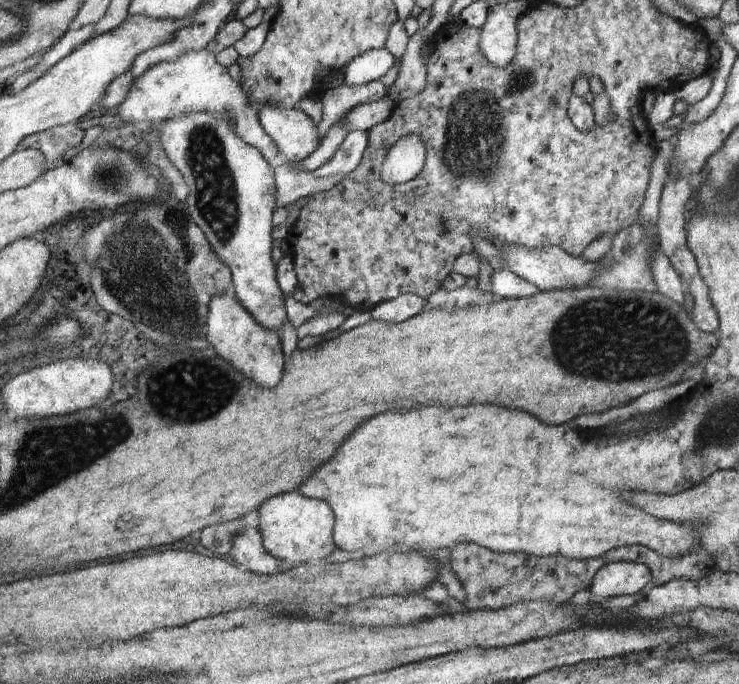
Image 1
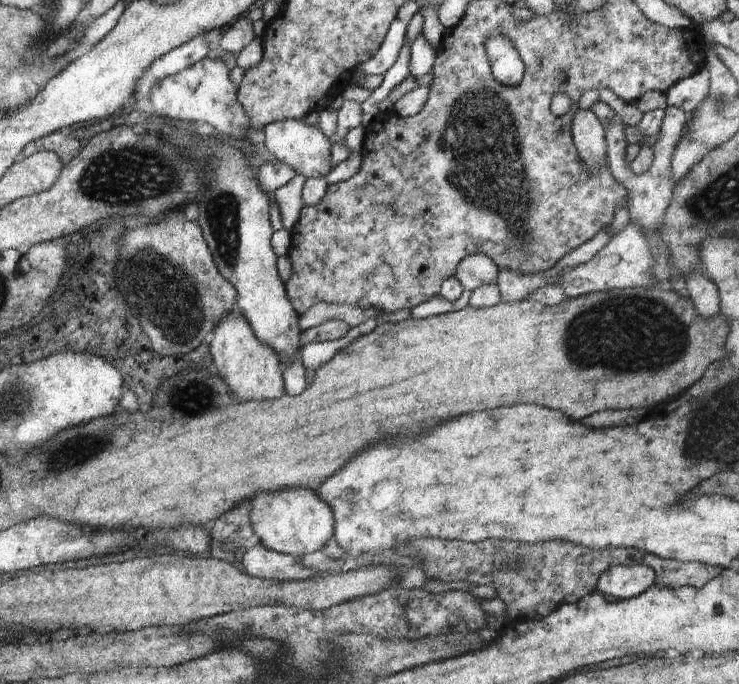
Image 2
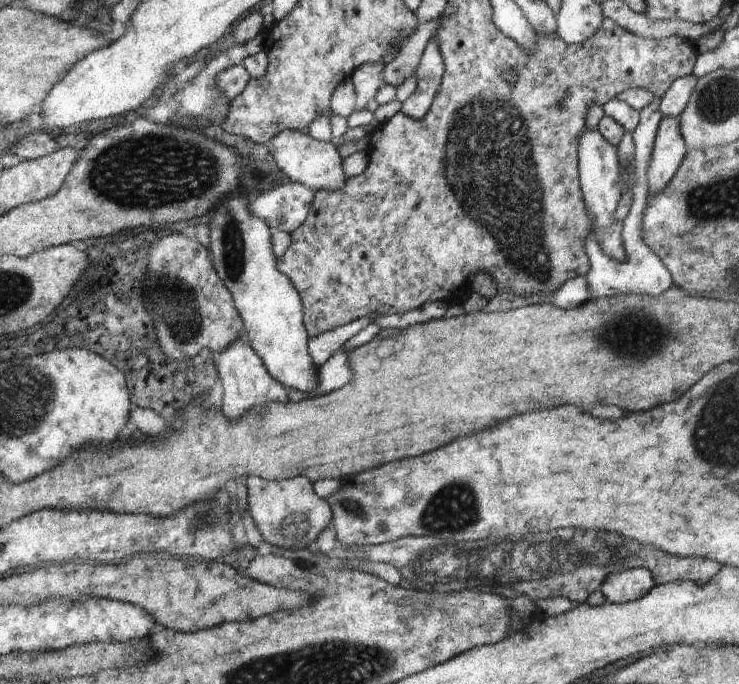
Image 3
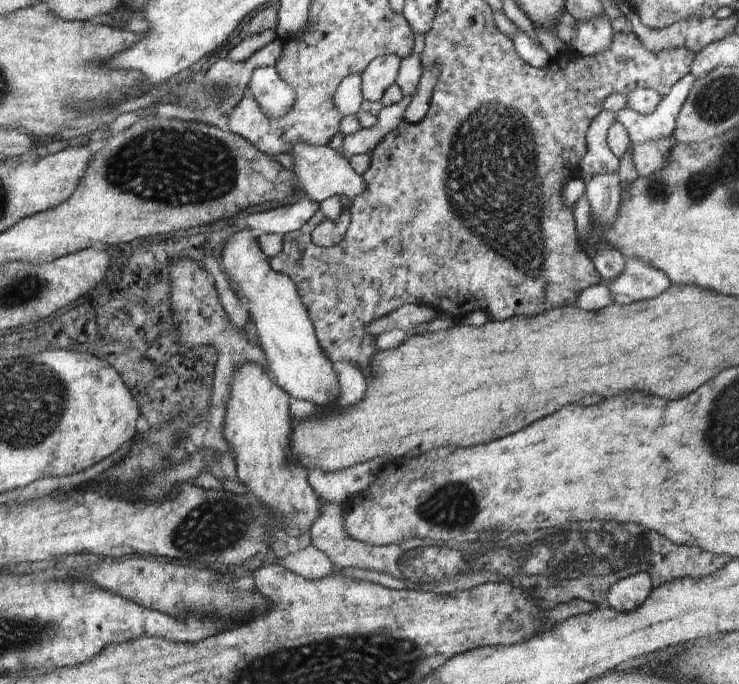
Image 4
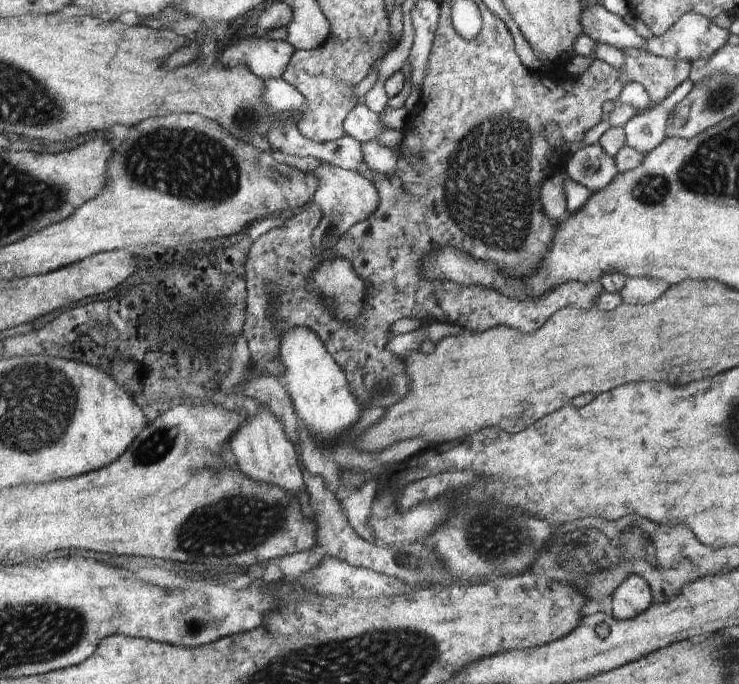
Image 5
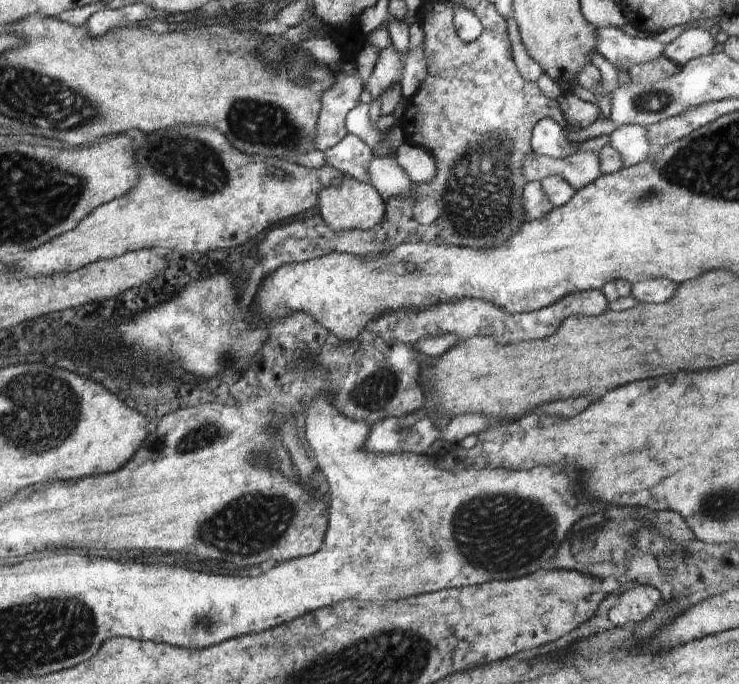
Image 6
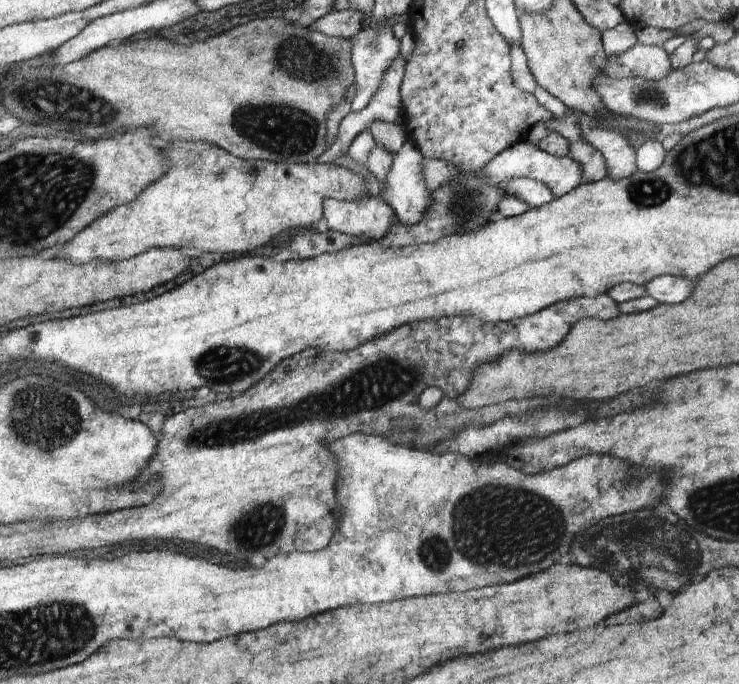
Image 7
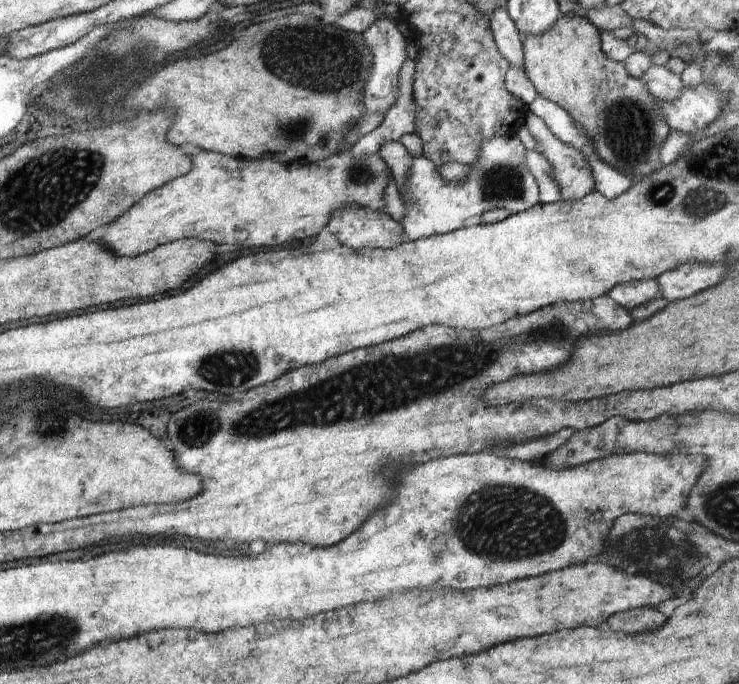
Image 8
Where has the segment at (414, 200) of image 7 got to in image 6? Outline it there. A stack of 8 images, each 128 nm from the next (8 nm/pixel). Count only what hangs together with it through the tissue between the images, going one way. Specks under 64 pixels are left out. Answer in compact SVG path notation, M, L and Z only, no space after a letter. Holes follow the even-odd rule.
M392 156L372 157L370 180L385 201L390 198L408 198L412 194L412 180Z

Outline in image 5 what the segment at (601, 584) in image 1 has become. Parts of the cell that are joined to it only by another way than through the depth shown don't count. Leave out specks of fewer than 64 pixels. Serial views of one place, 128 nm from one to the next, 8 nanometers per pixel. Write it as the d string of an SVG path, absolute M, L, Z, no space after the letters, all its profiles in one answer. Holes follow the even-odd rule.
M628 576L611 594L612 616L618 620L632 620L644 614L652 606L653 594L650 585L642 576Z

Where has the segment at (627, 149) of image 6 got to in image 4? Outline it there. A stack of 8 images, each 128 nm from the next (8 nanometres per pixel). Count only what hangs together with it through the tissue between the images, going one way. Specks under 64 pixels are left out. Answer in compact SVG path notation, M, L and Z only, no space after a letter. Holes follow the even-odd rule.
M692 72L680 78L651 115L642 115L631 109L618 111L616 121L626 130L631 142L638 145L672 135L678 114L686 103L695 80Z

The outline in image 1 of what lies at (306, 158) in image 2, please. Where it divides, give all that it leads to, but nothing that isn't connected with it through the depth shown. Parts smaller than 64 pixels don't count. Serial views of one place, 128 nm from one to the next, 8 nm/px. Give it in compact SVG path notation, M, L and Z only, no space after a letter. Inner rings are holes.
M262 106L257 113L264 132L290 162L299 163L320 146L317 124L302 109Z

